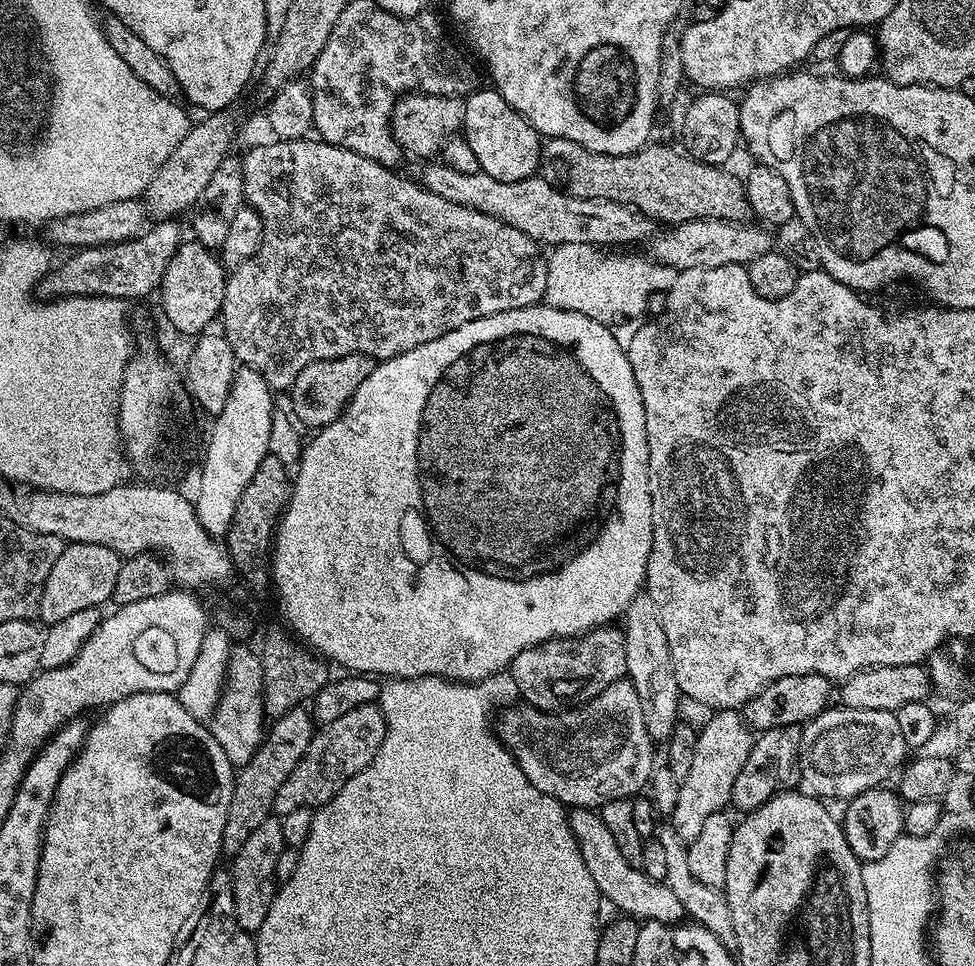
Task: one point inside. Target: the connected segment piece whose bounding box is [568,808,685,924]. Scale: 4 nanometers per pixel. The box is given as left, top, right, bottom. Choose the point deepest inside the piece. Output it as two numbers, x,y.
625,885

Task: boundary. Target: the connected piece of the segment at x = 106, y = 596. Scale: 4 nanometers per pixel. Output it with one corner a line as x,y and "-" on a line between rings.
68,544
58,554
58,562
50,570
46,578
46,586
40,599
39,619
51,626
62,622
62,618
70,618
70,614
78,614
87,608
100,608
109,603
114,594
114,582
118,582
118,570
122,557
114,550
97,544

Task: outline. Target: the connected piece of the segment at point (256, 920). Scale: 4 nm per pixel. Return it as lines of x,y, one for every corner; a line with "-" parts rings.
270,815
266,822
262,822
262,826
258,826
258,830
250,834
250,838
246,838
242,850
231,857
230,875
234,894
232,905
236,911
238,926
242,926
242,930
254,934
262,926
262,922
266,922
266,914
270,914
270,902
276,897
278,887
274,866
278,866
278,854
282,854
284,847
286,845
282,838
280,820
275,815

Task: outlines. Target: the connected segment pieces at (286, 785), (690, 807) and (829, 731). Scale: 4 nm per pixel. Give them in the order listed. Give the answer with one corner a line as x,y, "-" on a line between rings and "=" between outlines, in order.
363,704
354,710
346,710
346,714
342,714
342,718
334,718
334,722
323,725
313,735
302,762
298,762
298,766
294,766
290,778
286,778
286,782
282,782
282,786
276,791
274,798
275,815
283,818
286,814
290,814
290,810
298,810
299,808
315,810
324,804
329,804
338,794
338,790
342,790
342,786
346,782
350,782
350,778
357,776
374,758
374,754
382,746
385,731
384,713
376,704
=
716,710
697,731
698,746
694,746
694,762
690,766
690,774
680,781
678,790
678,806
674,806
674,814
670,817
671,828
686,842
698,838
706,818
715,812
723,812
729,807
734,790
734,778
742,774
742,766
746,766
746,758
750,758
753,733
744,722
743,715
736,710
=
829,706
822,714
803,725
800,733
800,779
805,785
808,783
813,788
809,789
817,797
833,796
836,800
847,802
866,790
881,787
887,781
884,779
905,763
908,751
895,712

